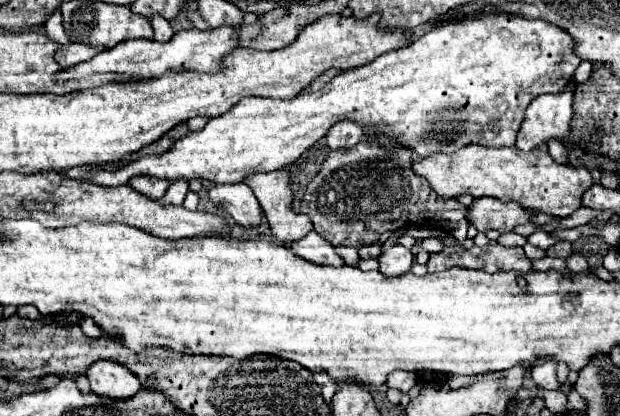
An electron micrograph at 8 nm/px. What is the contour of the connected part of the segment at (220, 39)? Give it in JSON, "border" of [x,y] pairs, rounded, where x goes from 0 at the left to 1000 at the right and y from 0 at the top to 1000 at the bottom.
{"border":[[[356,63],[347,72],[295,72],[285,77],[273,101],[260,106],[250,96],[202,96],[189,106],[179,120],[160,125],[153,139],[147,139],[137,154],[127,154],[111,168],[98,168],[92,188],[111,192],[111,188],[131,188],[137,178],[153,178],[153,173],[192,173],[192,178],[208,178],[215,188],[260,188],[266,173],[295,173],[295,168],[318,168],[318,173],[347,173],[356,168],[353,149],[356,139],[379,120],[385,111],[385,82],[382,67],[373,63]]]}

